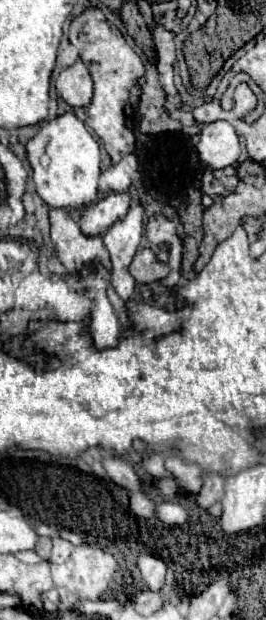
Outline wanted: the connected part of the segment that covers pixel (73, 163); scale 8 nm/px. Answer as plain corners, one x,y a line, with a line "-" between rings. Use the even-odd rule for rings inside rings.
73,113
59,115
57,119
45,123
45,127
27,143
27,159
33,169
37,193
49,207
85,207
97,199
101,175
99,143

